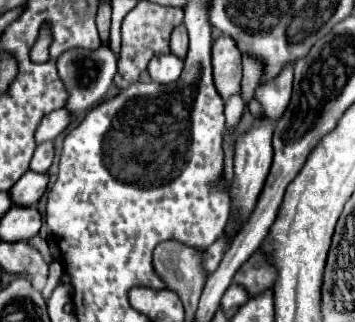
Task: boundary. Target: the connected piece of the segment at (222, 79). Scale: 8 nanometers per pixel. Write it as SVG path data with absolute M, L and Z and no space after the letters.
M221 36L213 42L213 78L223 100L241 94L241 54L231 36Z

